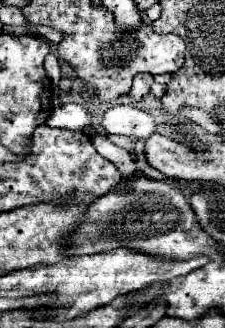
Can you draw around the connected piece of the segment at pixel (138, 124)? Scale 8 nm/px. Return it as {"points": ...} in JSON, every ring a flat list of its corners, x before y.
{"points":[[133,105,111,107,105,113,101,125,105,127,107,133,131,137,131,139,137,139,137,141,147,141,157,129,153,115,149,115,147,111,137,109]]}

